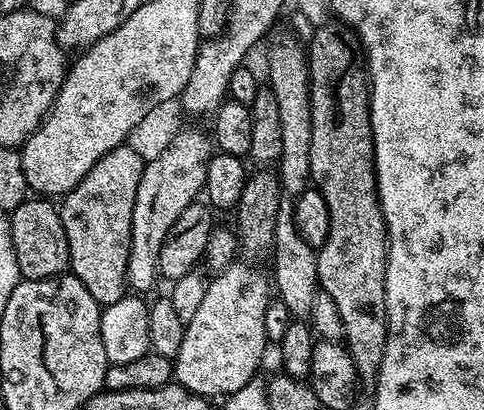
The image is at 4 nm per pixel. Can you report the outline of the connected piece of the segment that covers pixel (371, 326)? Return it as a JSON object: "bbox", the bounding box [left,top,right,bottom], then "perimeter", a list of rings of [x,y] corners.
{"bbox":[308,23,386,390],"perimeter":[[[326,23],[313,30],[314,38],[308,48],[308,64],[310,66],[310,110],[312,111],[312,151],[310,152],[310,179],[313,188],[324,195],[324,203],[328,203],[328,239],[324,239],[324,247],[317,250],[318,284],[328,295],[332,295],[336,307],[340,310],[340,319],[344,325],[344,344],[352,355],[352,363],[356,363],[356,371],[361,388],[373,390],[378,384],[380,363],[384,359],[386,346],[386,224],[382,208],[378,202],[378,173],[374,170],[374,140],[372,139],[372,123],[370,122],[370,83],[368,80],[368,62],[364,56],[362,42],[353,29],[341,23]]]}

